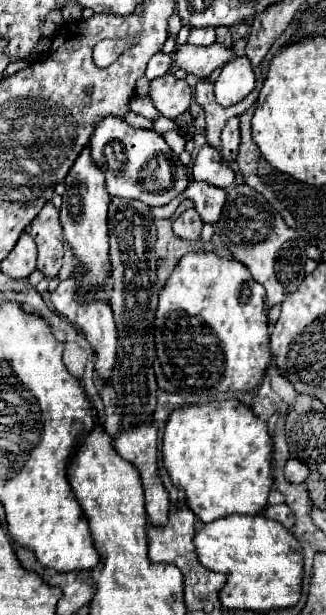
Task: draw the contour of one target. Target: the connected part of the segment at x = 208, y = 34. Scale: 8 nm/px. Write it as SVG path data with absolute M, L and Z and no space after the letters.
M191 28L187 44L193 46L209 46L215 42L215 28Z

